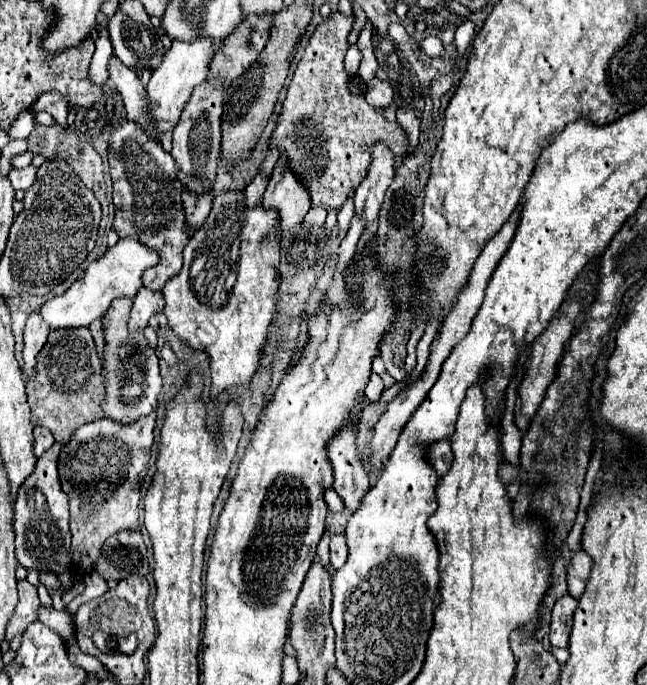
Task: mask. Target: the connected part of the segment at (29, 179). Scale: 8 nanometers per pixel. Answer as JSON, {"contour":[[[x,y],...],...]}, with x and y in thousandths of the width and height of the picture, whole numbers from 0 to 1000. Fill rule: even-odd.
{"contour":[[[43,241],[37,247],[19,247],[12,253],[12,261],[22,276],[46,276],[46,270],[53,270],[56,264],[56,250],[59,247],[53,241]]]}

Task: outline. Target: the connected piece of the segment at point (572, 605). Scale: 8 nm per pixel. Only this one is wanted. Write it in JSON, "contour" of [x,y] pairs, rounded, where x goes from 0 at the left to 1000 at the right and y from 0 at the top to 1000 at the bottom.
{"contour":[[[878,866],[859,877],[859,883],[853,889],[853,907],[850,907],[850,939],[853,942],[878,945],[890,883],[893,883],[893,877],[887,872],[881,872]]]}

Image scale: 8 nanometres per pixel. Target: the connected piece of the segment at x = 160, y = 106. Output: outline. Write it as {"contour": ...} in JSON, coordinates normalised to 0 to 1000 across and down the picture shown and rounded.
{"contour":[[[303,54],[300,60],[266,60],[266,69],[253,77],[250,92],[244,101],[238,101],[232,121],[226,124],[229,133],[229,156],[232,168],[238,171],[238,182],[244,197],[250,200],[257,191],[269,188],[275,180],[275,171],[294,145],[294,136],[303,124],[309,124],[318,115],[318,101],[328,86],[325,77],[325,54]]]}

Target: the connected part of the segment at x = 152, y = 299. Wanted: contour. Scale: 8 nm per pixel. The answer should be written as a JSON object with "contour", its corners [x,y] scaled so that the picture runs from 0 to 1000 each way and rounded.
{"contour":[[[219,419],[216,428],[207,434],[207,448],[201,460],[201,480],[219,483],[229,474],[229,466],[253,448],[250,428],[235,428],[232,422]]]}

